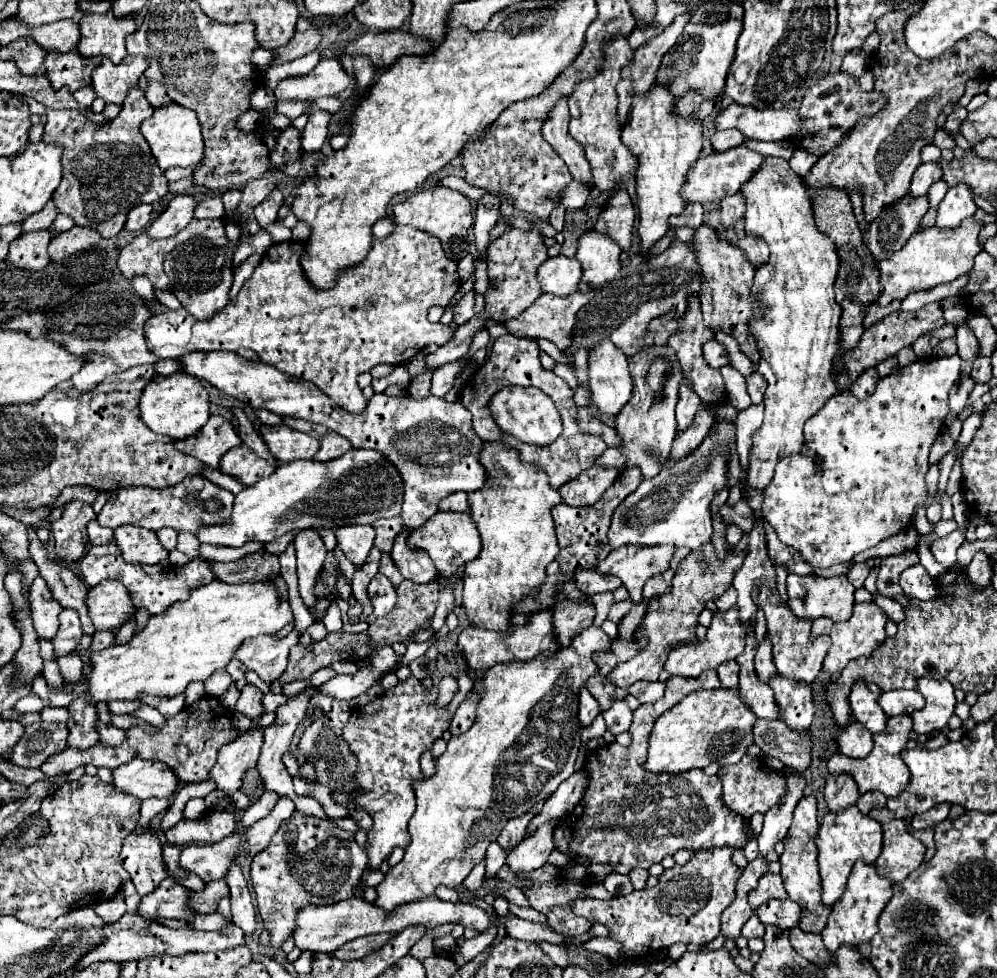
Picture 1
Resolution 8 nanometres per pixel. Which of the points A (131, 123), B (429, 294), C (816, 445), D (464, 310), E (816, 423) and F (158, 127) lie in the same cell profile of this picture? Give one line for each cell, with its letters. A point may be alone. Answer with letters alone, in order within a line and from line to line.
A
B
C E
D
F

